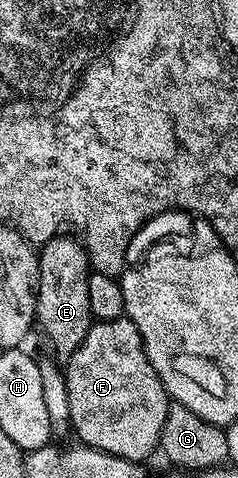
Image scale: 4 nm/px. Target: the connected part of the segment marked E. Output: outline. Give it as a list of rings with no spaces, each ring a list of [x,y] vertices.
[[[63,236],[49,238],[38,250],[39,287],[35,291],[35,320],[38,328],[43,328],[52,351],[56,353],[54,356],[66,363],[73,351],[81,347],[93,324],[89,311],[89,274],[93,270],[87,263],[87,250],[83,248],[82,240]]]

